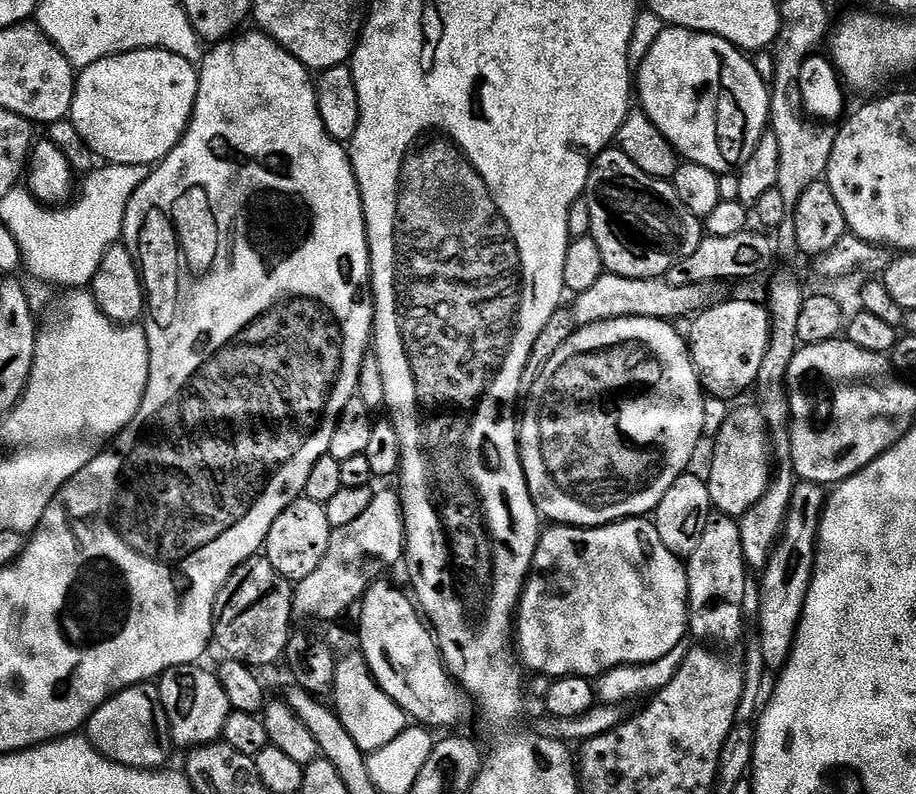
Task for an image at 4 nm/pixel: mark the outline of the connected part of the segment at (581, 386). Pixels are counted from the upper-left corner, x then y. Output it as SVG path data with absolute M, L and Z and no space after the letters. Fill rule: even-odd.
M618 317L613 320L598 321L598 362L582 362L582 376L578 378L566 378L566 394L560 396L556 394L556 388L554 388L554 382L562 380L562 378L556 378L558 372L574 358L580 358L582 354L578 350L574 350L570 346L570 342L565 339L560 342L556 348L556 353L547 361L543 361L541 370L536 376L536 381L533 382L531 388L526 392L526 403L532 407L532 410L536 412L536 424L538 424L538 446L540 446L540 460L542 460L542 466L550 478L550 482L560 490L564 492L570 500L582 504L584 508L580 506L574 506L570 510L570 516L564 516L564 526L571 526L574 528L602 528L605 524L615 524L617 520L631 520L633 518L644 518L649 514L655 513L657 506L662 502L662 498L666 498L666 490L670 490L670 486L674 486L674 482L682 475L685 475L689 471L688 463L696 456L696 447L700 444L700 435L704 432L704 400L706 401L706 393L700 386L700 374L696 371L695 366L692 364L692 354L686 343L685 337L679 336L678 333L672 329L673 325L667 320L656 320L654 317ZM556 398L564 398L564 400L558 400L558 402L568 402L572 406L578 406L578 408L584 408L584 410L600 410L604 414L608 414L612 418L612 426L606 426L614 432L608 432L612 434L620 444L616 444L616 454L602 454L602 442L590 438L590 434L580 434L574 426L570 428L566 424L566 420L562 420L564 416L552 416L548 414L548 404L550 402L556 402Z

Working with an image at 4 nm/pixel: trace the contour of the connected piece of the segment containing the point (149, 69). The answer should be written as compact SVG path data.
M164 48L119 52L83 69L76 77L70 119L95 155L110 164L155 166L178 146L198 98L197 65Z

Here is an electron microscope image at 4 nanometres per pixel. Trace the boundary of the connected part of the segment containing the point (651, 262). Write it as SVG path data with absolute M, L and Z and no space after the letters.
M615 146L609 147L601 156L595 157L592 160L592 173L588 176L588 185L584 187L584 196L590 206L590 226L592 227L590 235L594 238L594 242L598 242L598 250L602 250L602 262L605 269L614 275L621 275L622 278L630 279L658 279L667 277L668 271L675 264L682 262L682 258L690 258L690 254L694 254L694 250L698 250L698 246L704 241L706 233L701 217L690 214L690 210L686 210L682 198L678 198L675 190L670 190L670 182L656 180L653 176L646 178L646 173L638 170L638 166L630 166L630 158L626 158L626 154L622 154L620 149Z

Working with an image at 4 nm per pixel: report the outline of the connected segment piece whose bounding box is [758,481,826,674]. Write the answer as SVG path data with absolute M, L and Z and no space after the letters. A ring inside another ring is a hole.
M799 481L791 496L784 534L762 570L760 604L758 606L758 655L767 671L779 673L788 664L796 641L796 630L805 610L805 600L816 569L816 545L820 538L820 519L824 513L826 492L821 485Z

